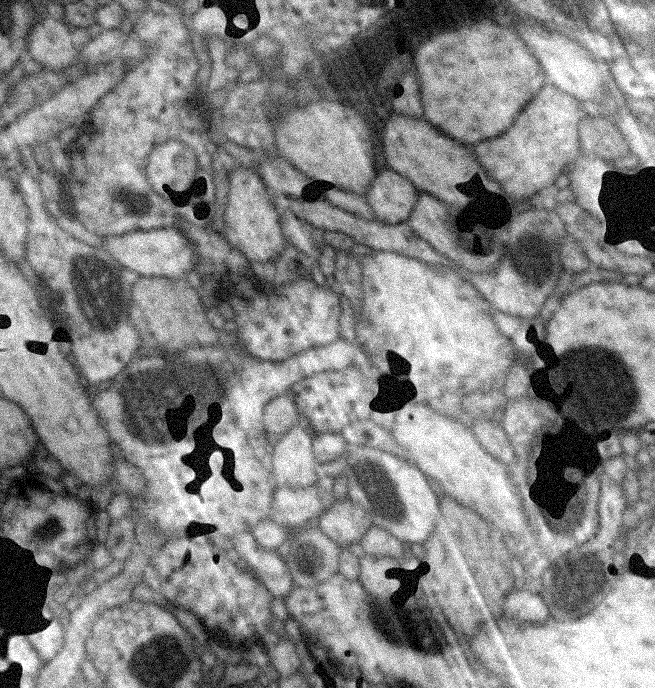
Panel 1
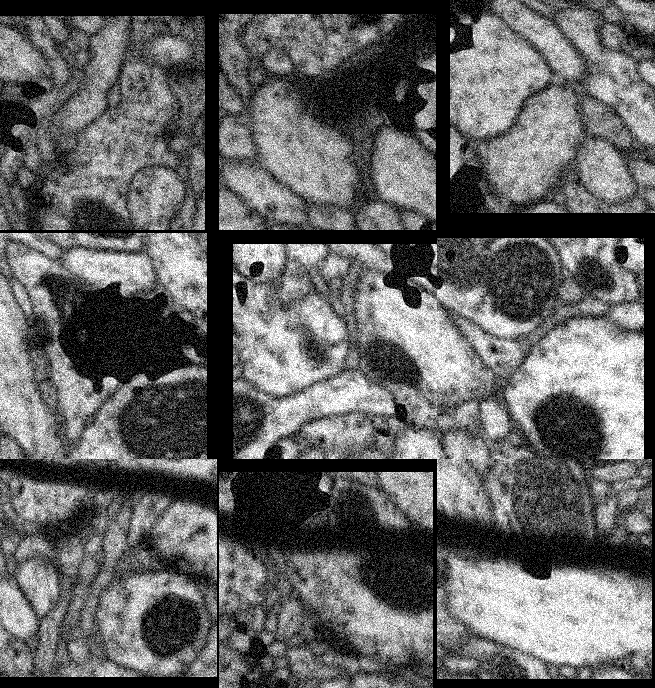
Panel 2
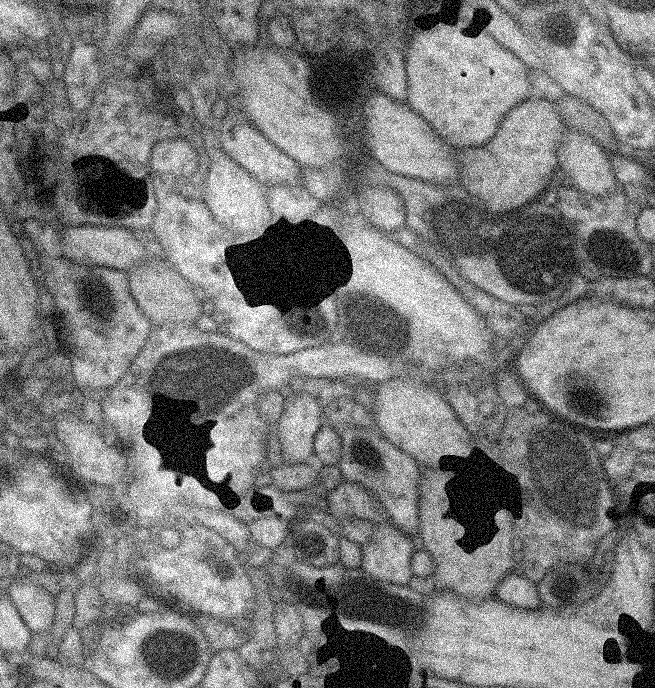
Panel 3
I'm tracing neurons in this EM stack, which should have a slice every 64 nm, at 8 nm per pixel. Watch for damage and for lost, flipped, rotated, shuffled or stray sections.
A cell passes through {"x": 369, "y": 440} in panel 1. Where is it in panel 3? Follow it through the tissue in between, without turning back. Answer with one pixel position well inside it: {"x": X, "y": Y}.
{"x": 344, "y": 410}

